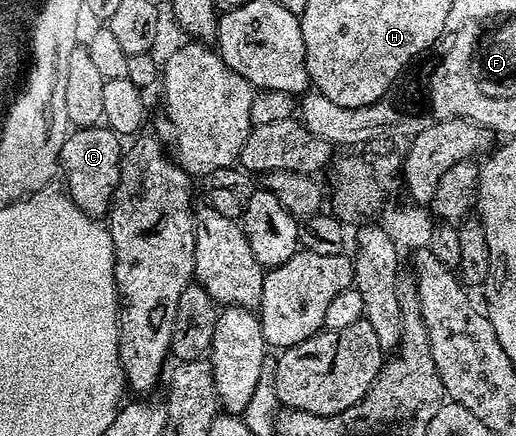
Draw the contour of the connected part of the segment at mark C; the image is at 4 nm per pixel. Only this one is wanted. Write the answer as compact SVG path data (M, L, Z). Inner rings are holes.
M98 125L76 128L62 143L59 167L62 174L67 173L65 192L77 208L96 219L110 210L111 196L120 181L123 145L119 141L118 134L105 125Z

